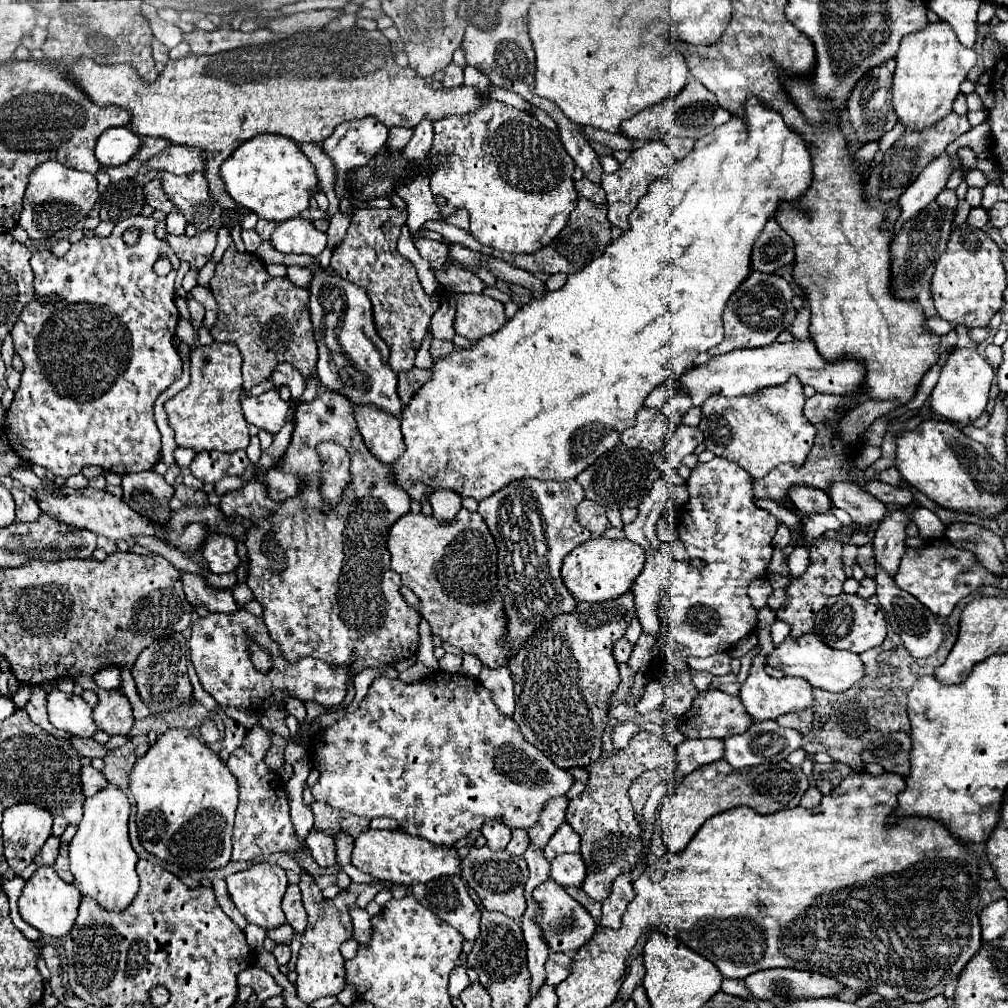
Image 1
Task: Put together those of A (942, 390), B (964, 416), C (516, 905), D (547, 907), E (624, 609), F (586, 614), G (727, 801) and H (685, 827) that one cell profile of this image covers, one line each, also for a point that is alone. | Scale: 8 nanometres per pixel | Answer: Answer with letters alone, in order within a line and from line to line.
A B
C
D
E F
G H

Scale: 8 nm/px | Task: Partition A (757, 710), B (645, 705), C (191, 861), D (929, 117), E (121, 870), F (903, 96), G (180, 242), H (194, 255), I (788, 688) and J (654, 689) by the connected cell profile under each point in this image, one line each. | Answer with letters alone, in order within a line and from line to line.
A I
B J
C
D F
E
G H

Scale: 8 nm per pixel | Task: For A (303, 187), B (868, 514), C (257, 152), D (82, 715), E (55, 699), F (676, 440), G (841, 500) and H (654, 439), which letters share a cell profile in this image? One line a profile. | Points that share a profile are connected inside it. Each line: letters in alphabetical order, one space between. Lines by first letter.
A C
B G
D E
F
H

